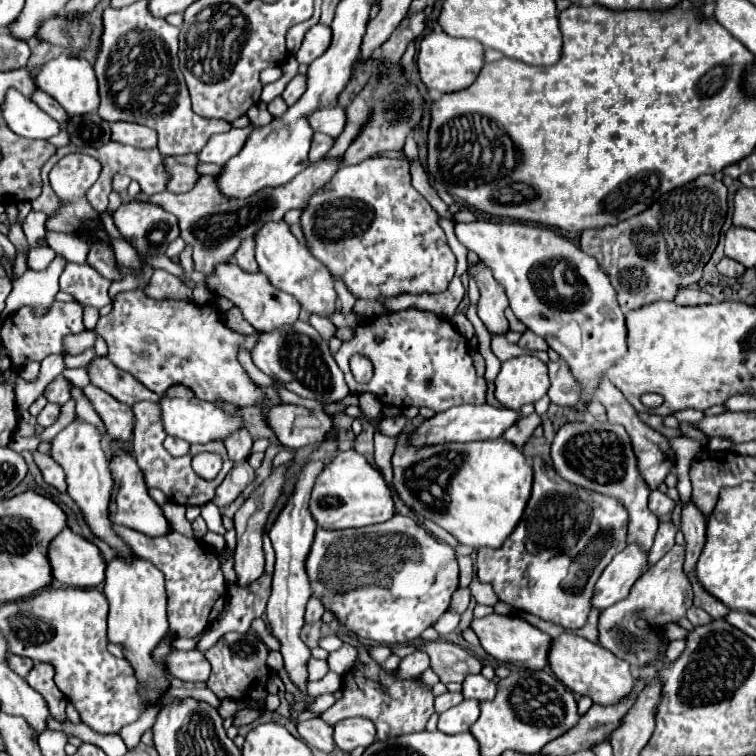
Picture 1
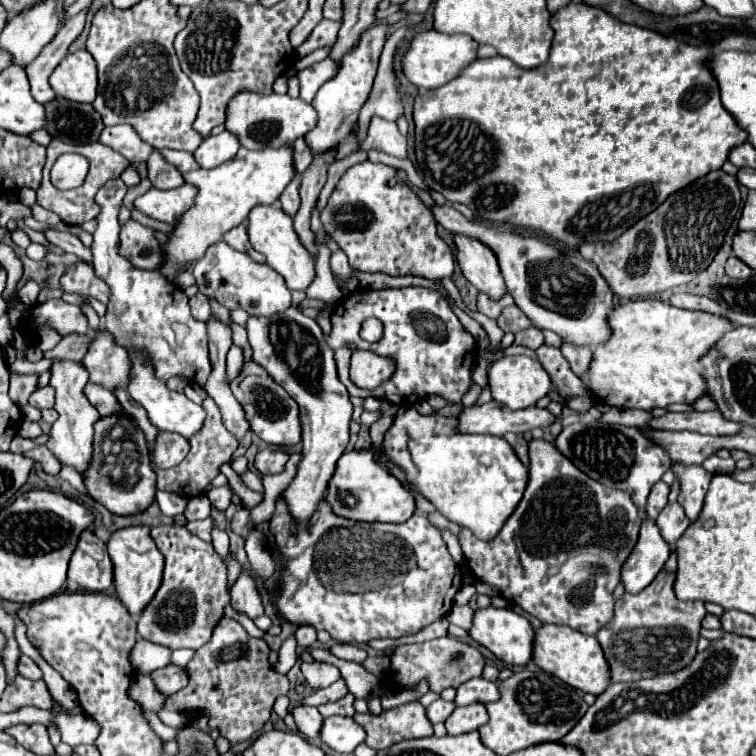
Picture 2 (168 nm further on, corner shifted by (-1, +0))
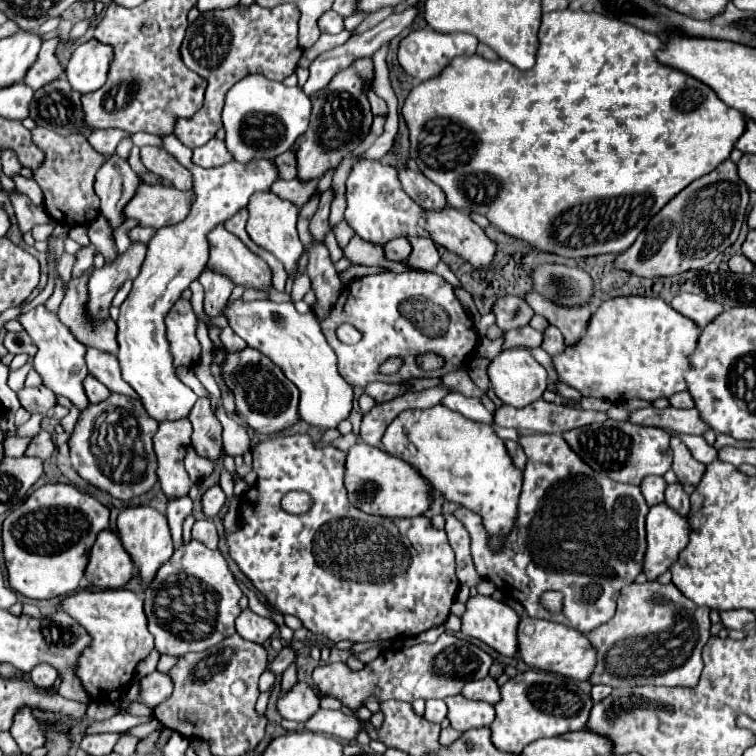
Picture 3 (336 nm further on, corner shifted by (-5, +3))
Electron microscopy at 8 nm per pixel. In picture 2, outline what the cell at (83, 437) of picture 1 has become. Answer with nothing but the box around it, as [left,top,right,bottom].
[45,360,99,478]

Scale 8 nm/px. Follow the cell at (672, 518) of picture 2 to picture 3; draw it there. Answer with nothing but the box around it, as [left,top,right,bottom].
[665,483,689,515]

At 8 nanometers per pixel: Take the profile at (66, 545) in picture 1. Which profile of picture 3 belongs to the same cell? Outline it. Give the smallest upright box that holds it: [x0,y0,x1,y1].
[85,529,135,589]

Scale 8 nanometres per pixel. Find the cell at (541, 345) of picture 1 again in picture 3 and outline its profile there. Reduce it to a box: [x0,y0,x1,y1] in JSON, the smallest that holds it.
[503,327,543,349]

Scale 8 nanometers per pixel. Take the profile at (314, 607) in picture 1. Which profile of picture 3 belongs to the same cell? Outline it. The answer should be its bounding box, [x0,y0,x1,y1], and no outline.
[267,647,295,675]

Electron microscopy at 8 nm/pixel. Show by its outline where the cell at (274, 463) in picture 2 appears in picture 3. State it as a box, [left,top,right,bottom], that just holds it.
[225,435,459,643]

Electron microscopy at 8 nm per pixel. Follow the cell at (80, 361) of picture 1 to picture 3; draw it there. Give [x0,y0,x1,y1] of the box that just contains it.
[9,362,33,393]

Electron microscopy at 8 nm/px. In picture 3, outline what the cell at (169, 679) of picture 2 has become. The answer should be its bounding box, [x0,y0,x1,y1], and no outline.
[139,671,173,707]

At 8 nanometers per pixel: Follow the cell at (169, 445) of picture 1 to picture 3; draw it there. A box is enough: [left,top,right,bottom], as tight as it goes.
[153,419,191,499]

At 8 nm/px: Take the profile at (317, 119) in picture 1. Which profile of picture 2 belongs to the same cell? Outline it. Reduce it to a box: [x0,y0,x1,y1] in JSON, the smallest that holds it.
[227,92,317,150]

